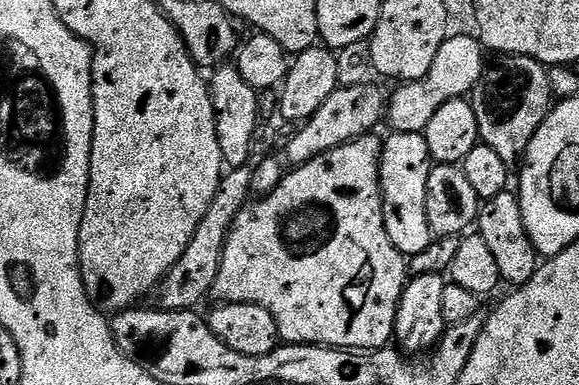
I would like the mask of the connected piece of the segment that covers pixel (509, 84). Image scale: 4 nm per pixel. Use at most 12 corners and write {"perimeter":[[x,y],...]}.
{"perimeter":[[532,57],[487,62],[472,102],[478,137],[521,164],[552,106]]}

